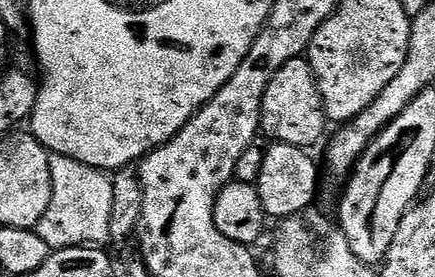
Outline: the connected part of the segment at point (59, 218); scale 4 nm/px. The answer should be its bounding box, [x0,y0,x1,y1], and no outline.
[37,155,113,248]

